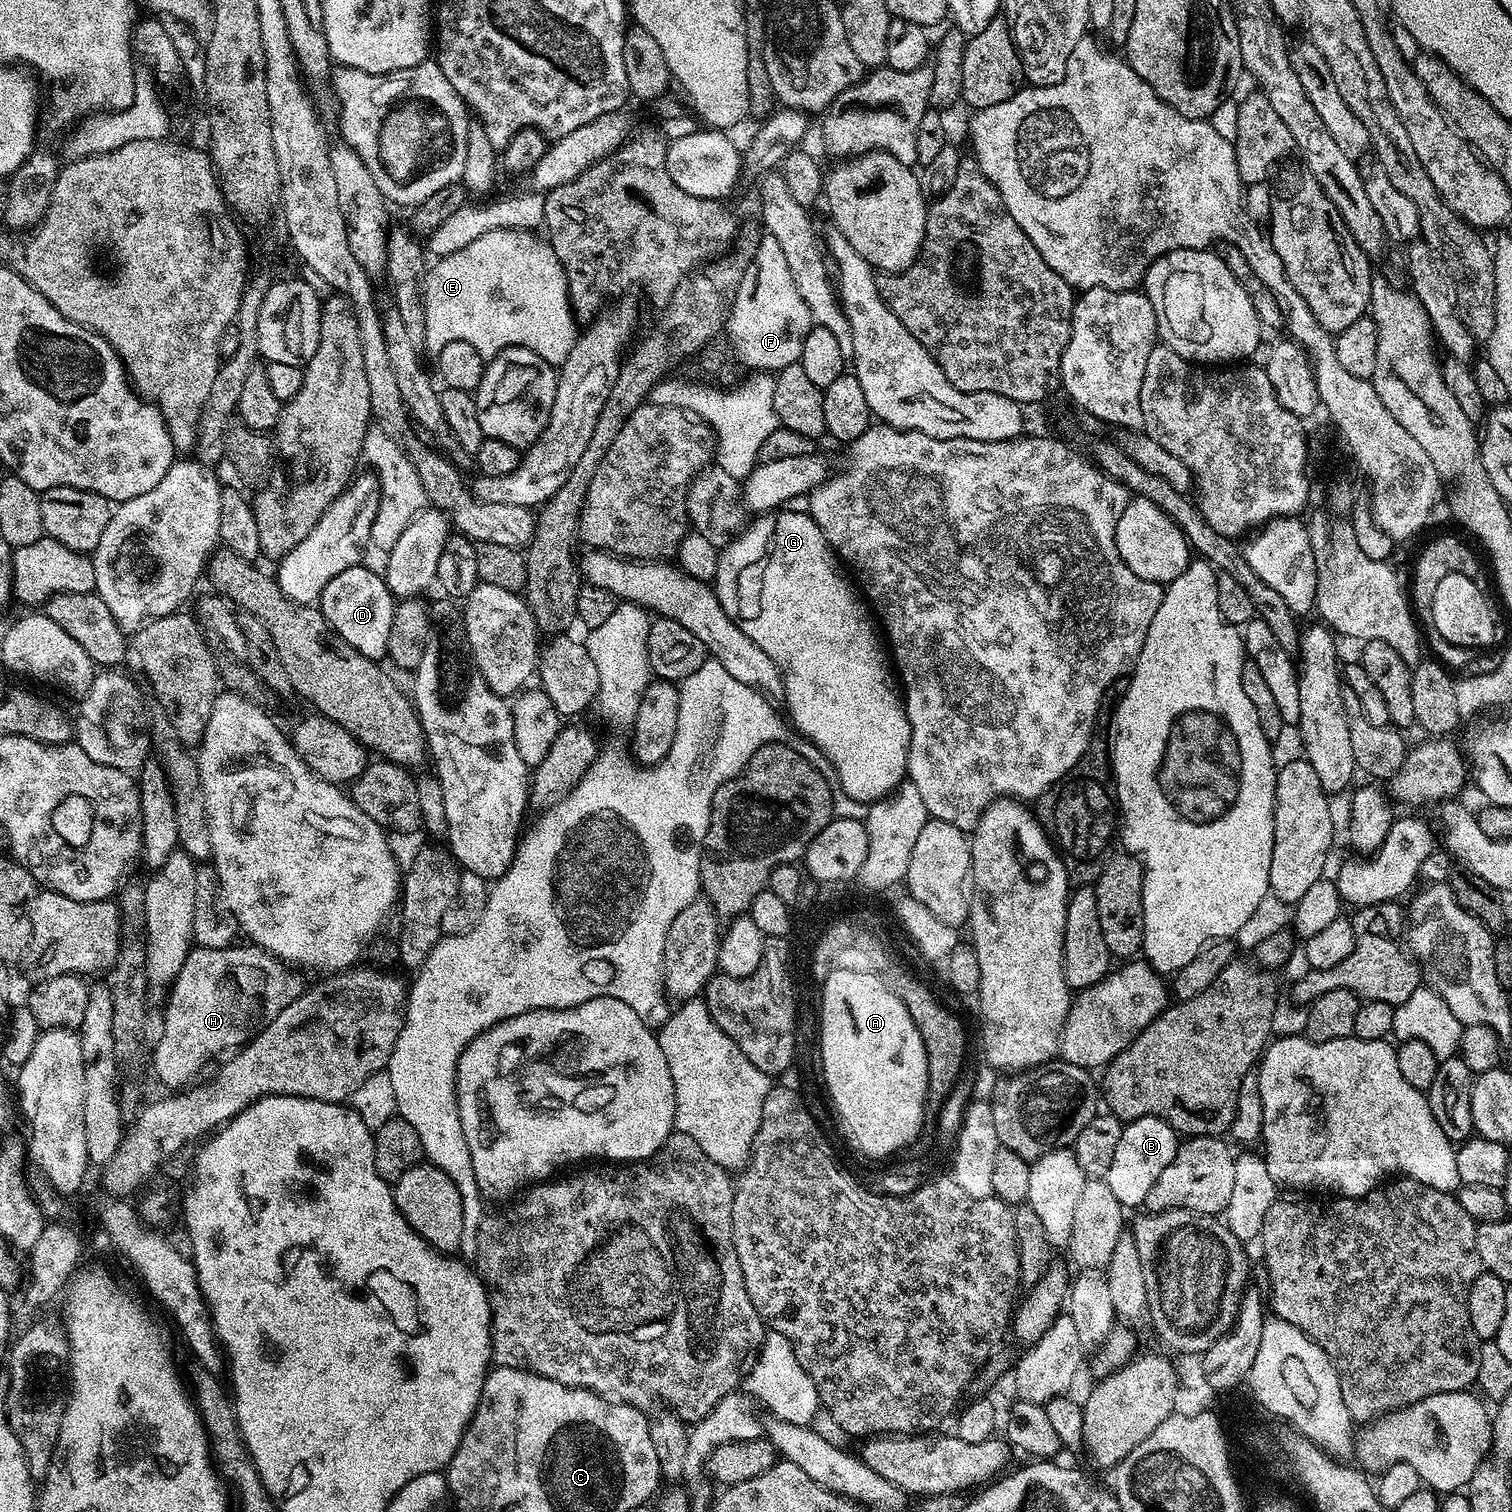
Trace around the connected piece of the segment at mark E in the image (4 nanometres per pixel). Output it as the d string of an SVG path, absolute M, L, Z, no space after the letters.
M518 229L492 230L470 246L437 259L436 265L425 271L426 330L422 345L425 353L438 354L450 346L450 342L470 342L470 346L485 358L497 356L504 348L525 348L534 350L538 358L553 366L566 362L578 335L578 321L572 314L562 262L558 262L558 254L554 254L547 239L540 237L539 240L538 236Z

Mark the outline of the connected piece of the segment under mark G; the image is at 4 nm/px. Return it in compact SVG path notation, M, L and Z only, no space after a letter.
M792 510L765 512L757 515L753 519L756 521L753 522L752 520L742 532L735 535L722 548L722 551L719 553L720 561L716 567L714 591L718 602L722 606L722 610L726 610L726 614L736 623L738 630L742 630L742 634L746 634L746 638L750 638L750 642L754 642L754 646L758 646L763 652L770 654L773 662L780 667L780 676L784 679L782 703L788 707L788 716L792 719L793 726L832 763L832 768L836 771L835 783L838 787L850 798L854 798L863 804L871 805L877 800L891 797L892 793L901 784L905 783L908 775L910 722L904 709L904 698L901 689L898 687L898 680L894 675L894 668L890 663L889 653L882 643L881 633L878 631L877 625L870 615L869 605L862 599L861 593L854 587L853 581L847 575L844 577L840 573L841 565L839 563L836 563L837 565L832 564L834 556L828 547L828 540L822 534L819 526L813 522L812 517L808 515L807 511L788 511Z

